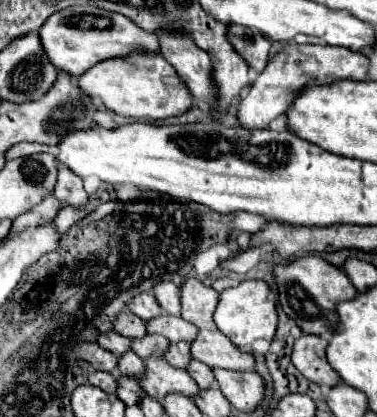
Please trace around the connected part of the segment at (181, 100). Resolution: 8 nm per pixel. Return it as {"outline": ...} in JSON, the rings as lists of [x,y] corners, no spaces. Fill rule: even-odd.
{"outline":[[[129,55],[127,59],[107,59],[79,77],[79,87],[93,99],[101,99],[107,109],[133,119],[179,117],[191,109],[193,97],[187,83],[161,55]]]}

